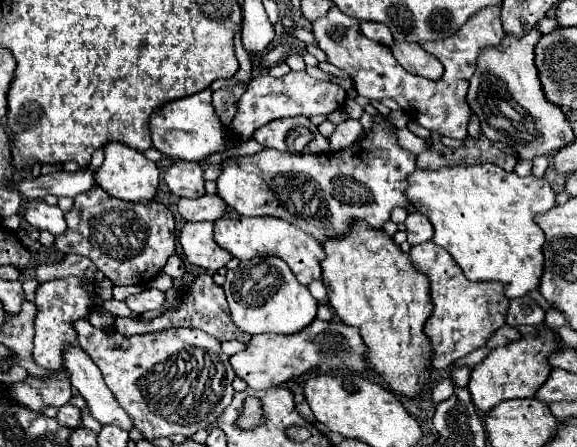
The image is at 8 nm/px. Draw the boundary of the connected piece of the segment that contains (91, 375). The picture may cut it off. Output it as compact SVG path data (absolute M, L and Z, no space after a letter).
M69 344L63 352L63 366L71 372L71 384L79 390L79 394L87 400L89 412L101 424L115 424L123 430L131 430L131 418L119 408L113 392L107 388L99 368L83 352L79 344Z

